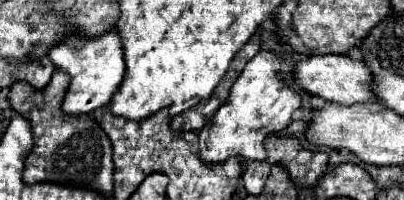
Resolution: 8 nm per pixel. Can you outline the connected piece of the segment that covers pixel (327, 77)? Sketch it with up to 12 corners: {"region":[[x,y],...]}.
{"region":[[344,54],[300,62],[296,80],[328,102],[376,100],[366,62]]}

